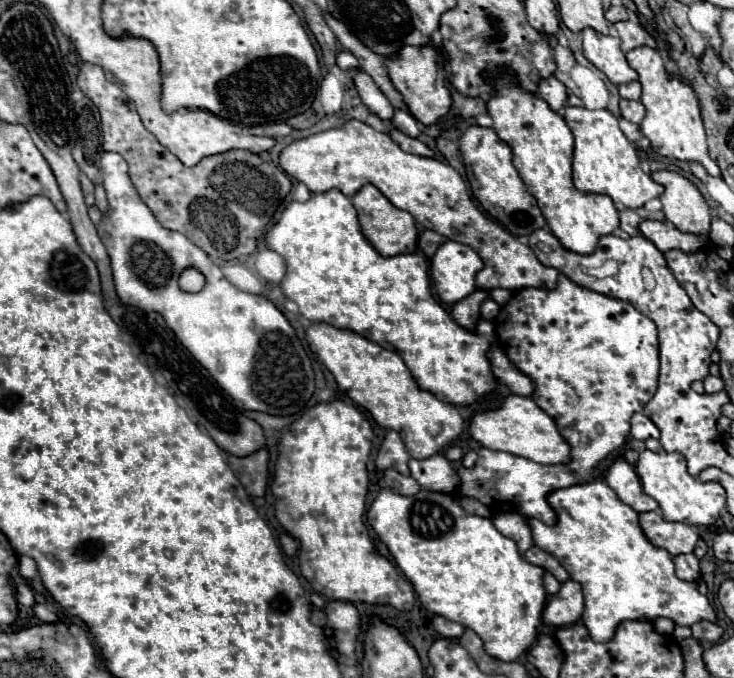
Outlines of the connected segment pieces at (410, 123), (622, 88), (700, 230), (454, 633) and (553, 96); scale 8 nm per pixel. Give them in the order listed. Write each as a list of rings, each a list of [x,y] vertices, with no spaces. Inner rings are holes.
[[[396,110],[394,118],[392,118],[392,124],[394,124],[394,128],[402,130],[402,132],[404,132],[406,136],[410,136],[410,138],[418,138],[418,136],[420,136],[418,122],[416,122],[408,112],[404,112],[404,110]]]
[[[628,82],[628,84],[620,84],[618,92],[626,100],[640,100],[642,88],[640,88],[640,82]]]
[[[654,172],[652,180],[664,186],[660,200],[664,204],[662,210],[666,220],[680,232],[708,236],[712,214],[698,188],[676,172]]]
[[[434,616],[434,628],[438,630],[440,636],[444,638],[460,638],[462,632],[464,632],[464,626],[458,624],[458,622],[450,622],[442,616]]]
[[[550,76],[550,78],[540,80],[540,84],[538,84],[538,96],[540,96],[542,100],[546,100],[548,106],[550,106],[554,112],[560,112],[560,110],[566,106],[568,90],[566,90],[566,86],[564,86],[560,80],[556,80],[554,76]]]

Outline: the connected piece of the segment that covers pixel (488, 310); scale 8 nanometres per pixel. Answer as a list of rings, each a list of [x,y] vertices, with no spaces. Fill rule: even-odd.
[[[487,299],[481,306],[480,313],[484,320],[494,320],[500,312],[500,306],[492,299]]]

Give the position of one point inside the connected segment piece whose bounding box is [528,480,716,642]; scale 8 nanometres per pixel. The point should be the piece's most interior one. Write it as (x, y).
(623, 577)

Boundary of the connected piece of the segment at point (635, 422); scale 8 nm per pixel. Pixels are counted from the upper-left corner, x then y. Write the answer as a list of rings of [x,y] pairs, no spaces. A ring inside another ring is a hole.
[[[634,414],[632,416],[632,430],[630,430],[630,438],[636,440],[646,440],[646,438],[658,438],[660,432],[654,426],[654,422],[646,416],[646,414]]]

